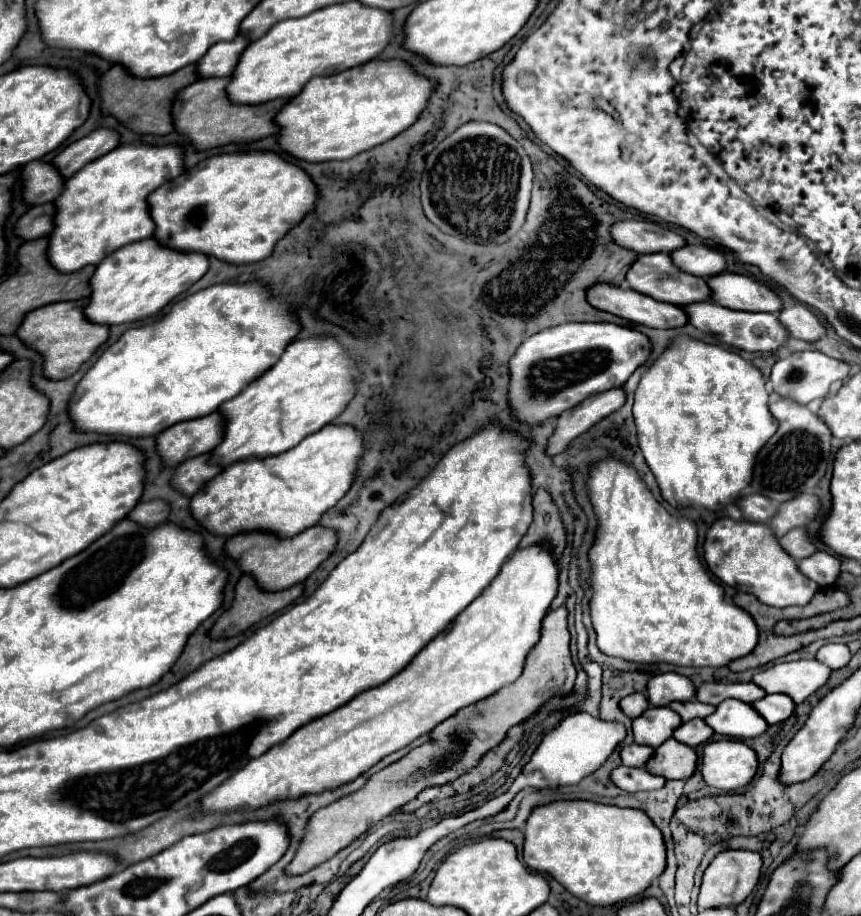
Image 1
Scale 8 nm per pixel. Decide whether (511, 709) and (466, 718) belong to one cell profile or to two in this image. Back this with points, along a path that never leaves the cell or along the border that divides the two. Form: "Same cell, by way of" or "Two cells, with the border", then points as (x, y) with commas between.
Same cell, by way of (489, 720)

